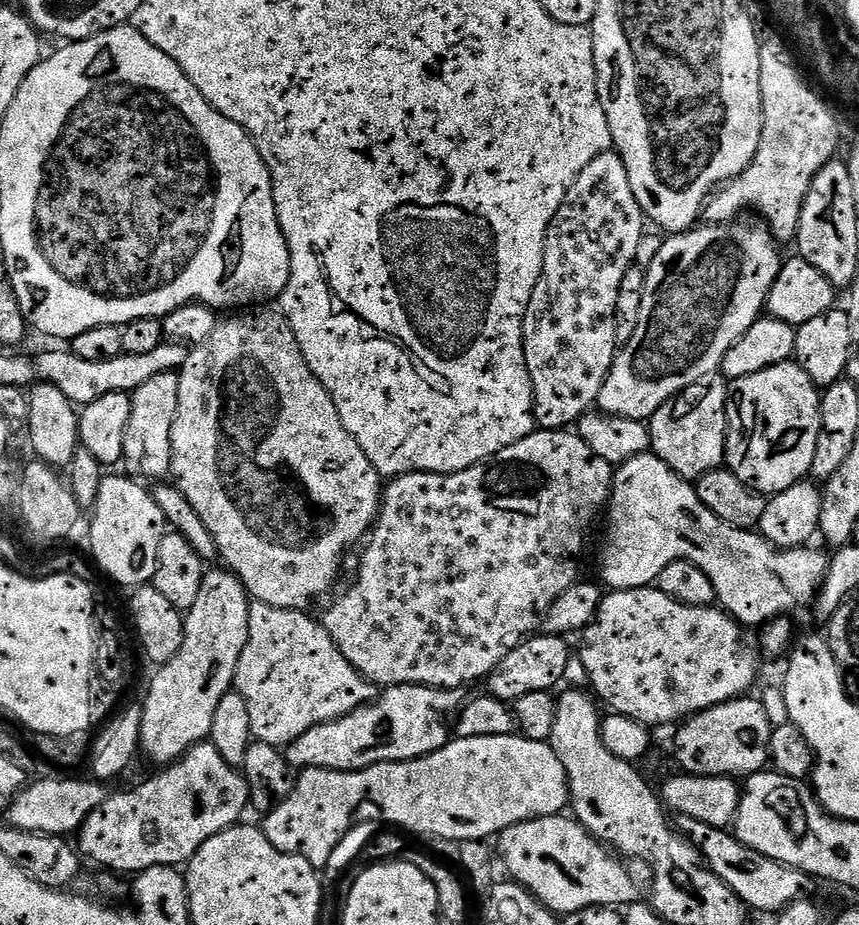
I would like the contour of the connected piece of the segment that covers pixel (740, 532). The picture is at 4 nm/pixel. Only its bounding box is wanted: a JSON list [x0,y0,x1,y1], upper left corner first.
[599,451,829,626]

